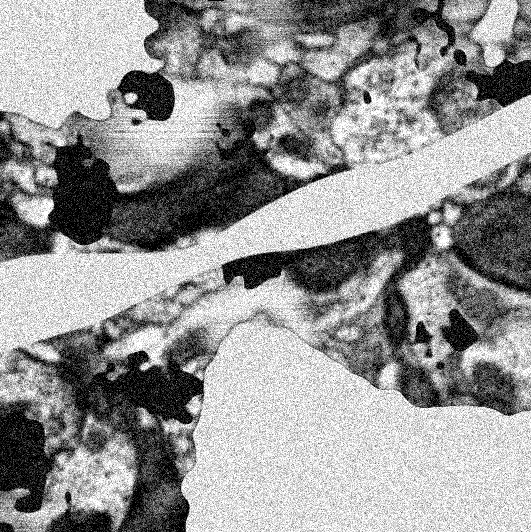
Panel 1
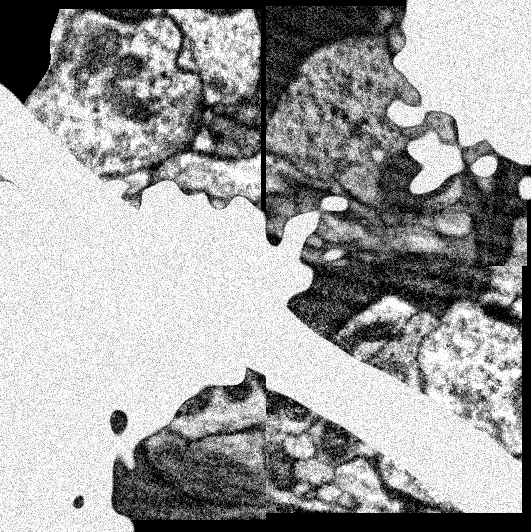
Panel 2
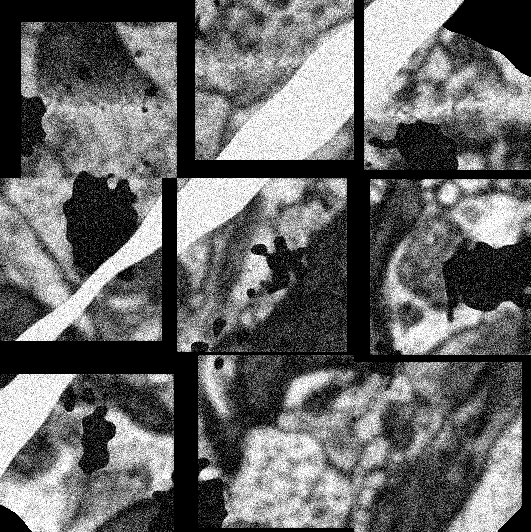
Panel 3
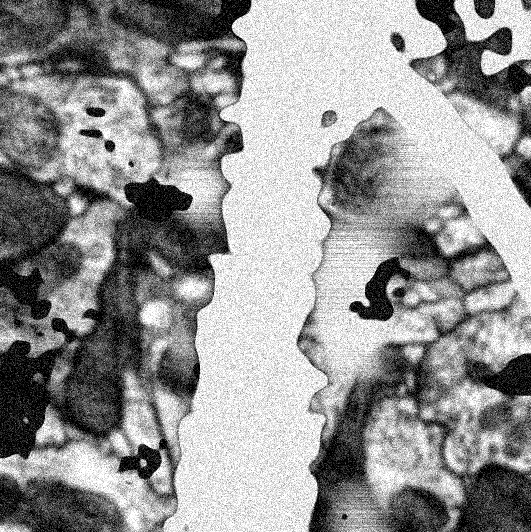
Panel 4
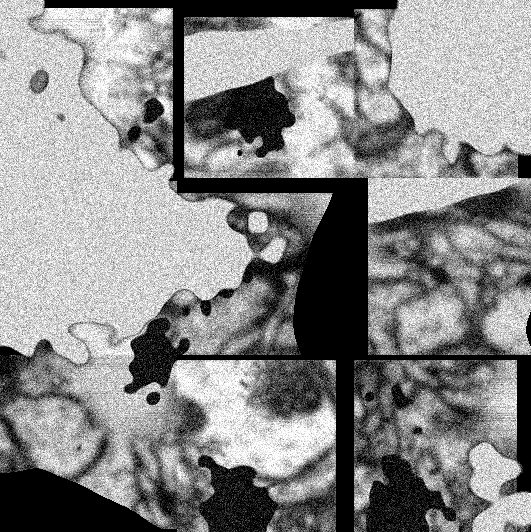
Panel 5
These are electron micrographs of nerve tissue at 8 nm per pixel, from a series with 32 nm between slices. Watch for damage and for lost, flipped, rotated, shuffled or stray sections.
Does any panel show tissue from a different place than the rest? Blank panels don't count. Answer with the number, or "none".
5

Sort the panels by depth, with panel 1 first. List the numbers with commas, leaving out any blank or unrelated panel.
1, 3, 2, 4

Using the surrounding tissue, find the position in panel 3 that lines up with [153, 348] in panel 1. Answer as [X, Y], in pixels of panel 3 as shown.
[276, 187]

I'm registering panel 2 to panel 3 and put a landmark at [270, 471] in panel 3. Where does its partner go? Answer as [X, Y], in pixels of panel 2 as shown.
[475, 345]

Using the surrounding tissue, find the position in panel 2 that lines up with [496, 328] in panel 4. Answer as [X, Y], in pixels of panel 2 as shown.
[116, 157]

